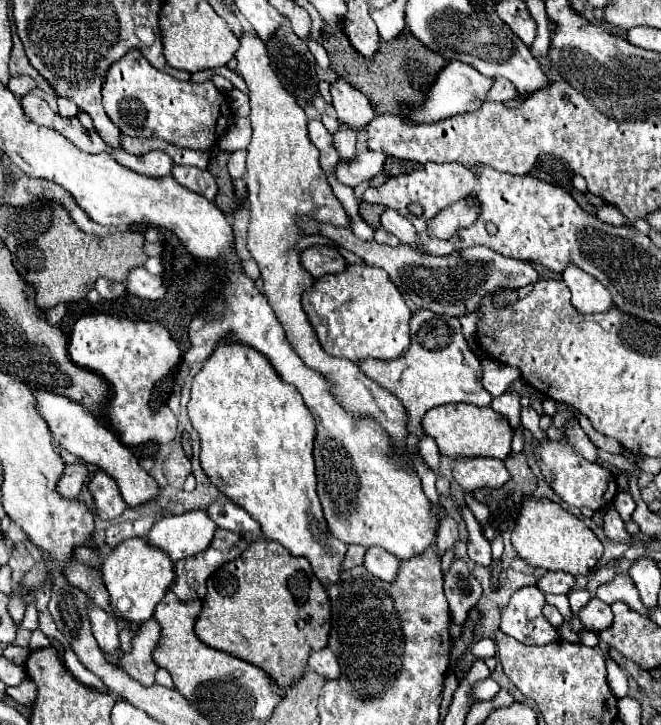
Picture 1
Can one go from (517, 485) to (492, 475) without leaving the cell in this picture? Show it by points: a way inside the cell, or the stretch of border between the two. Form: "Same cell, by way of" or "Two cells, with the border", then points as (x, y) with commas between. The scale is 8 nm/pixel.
Two cells, with the border (471, 493), (482, 488), (498, 489), (504, 486), (504, 484), (506, 484), (506, 482), (510, 480), (510, 473), (509, 470), (506, 468), (504, 461)

